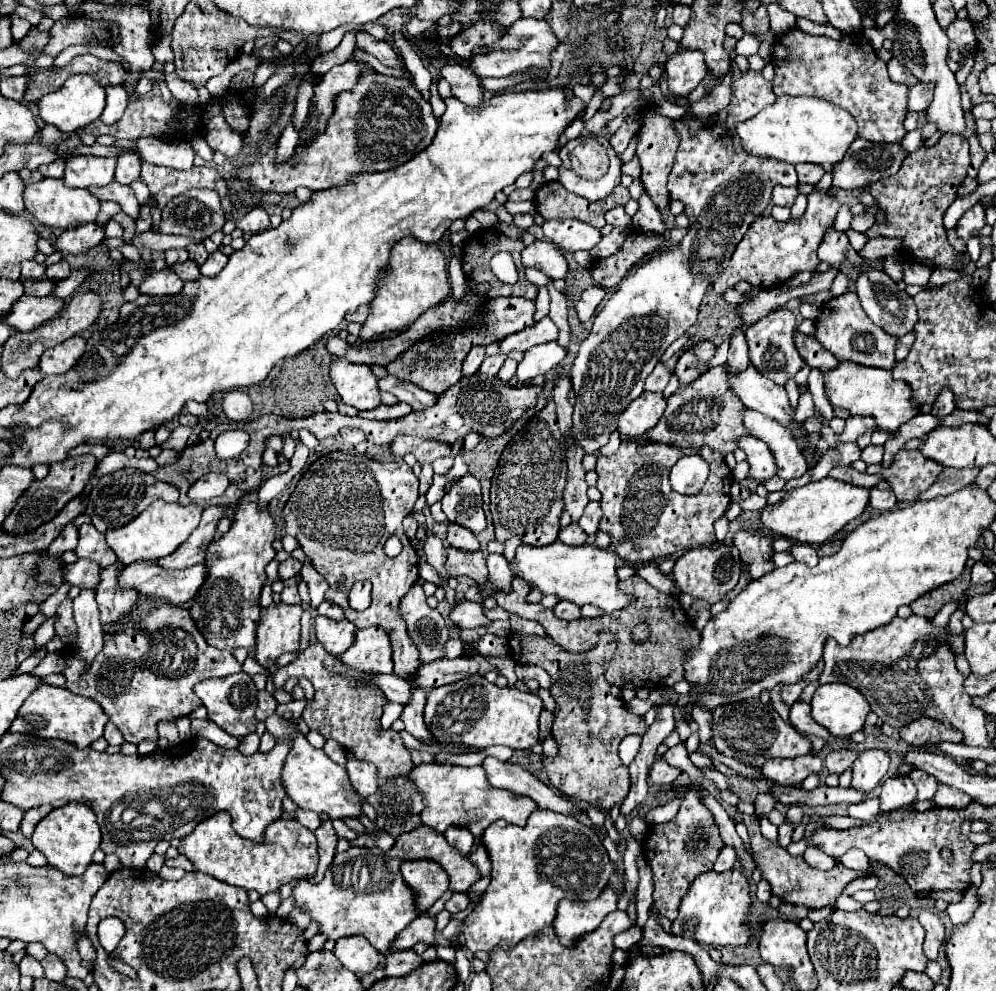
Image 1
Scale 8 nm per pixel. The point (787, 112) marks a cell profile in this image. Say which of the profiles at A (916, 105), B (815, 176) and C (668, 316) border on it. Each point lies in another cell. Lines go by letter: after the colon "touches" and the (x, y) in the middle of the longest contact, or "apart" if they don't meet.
A: apart
B: touches (813, 162)
C: touches (744, 147)

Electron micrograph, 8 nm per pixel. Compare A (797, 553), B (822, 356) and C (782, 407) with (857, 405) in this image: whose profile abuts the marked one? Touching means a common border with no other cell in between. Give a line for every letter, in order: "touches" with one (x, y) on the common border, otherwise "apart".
A: apart
B: touches (830, 368)
C: apart

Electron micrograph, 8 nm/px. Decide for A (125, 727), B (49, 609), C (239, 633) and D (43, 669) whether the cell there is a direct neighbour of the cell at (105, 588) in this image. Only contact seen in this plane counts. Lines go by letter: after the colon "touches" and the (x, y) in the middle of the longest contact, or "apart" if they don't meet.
A: touches (124, 616)
B: apart
C: apart
D: apart

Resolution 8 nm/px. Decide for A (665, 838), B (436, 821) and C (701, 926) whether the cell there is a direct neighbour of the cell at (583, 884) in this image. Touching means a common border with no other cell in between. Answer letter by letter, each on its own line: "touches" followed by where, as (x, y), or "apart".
A: apart
B: touches (509, 822)
C: apart

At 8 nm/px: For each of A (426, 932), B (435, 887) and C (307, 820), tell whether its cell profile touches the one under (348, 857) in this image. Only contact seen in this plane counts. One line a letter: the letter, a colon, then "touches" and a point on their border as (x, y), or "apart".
A: touches (401, 930)
B: touches (408, 888)
C: apart

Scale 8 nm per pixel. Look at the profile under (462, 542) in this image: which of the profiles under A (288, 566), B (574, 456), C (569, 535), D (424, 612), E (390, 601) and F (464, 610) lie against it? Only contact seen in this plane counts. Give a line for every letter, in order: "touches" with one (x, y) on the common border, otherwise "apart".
A: apart
B: apart
C: apart
D: apart
E: apart
F: apart

